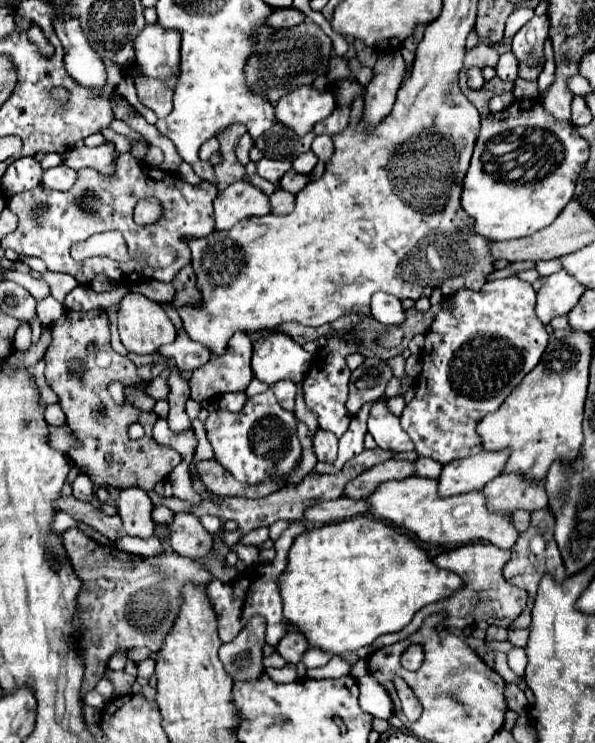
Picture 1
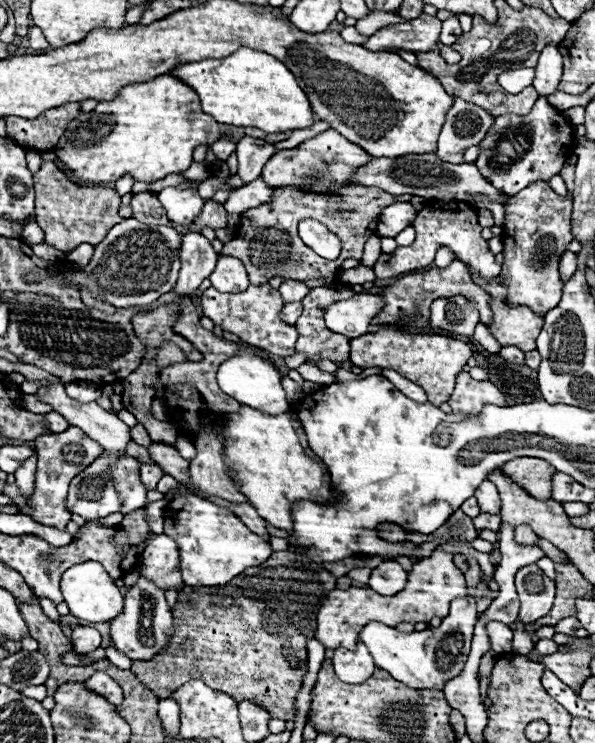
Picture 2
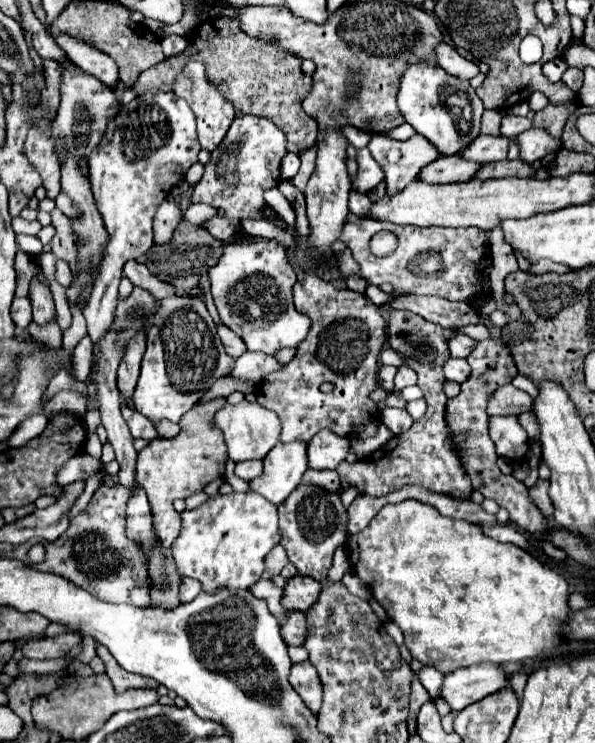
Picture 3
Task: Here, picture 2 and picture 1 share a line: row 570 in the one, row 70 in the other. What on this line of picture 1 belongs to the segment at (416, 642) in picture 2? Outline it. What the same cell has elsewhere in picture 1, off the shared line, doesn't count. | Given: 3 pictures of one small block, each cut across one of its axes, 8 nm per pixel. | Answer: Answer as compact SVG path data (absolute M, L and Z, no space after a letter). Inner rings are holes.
M468 68L466 70L466 76L468 76L468 86L472 88L472 90L480 90L482 88L482 84L484 84L484 78L482 78L482 72L480 72L480 68Z

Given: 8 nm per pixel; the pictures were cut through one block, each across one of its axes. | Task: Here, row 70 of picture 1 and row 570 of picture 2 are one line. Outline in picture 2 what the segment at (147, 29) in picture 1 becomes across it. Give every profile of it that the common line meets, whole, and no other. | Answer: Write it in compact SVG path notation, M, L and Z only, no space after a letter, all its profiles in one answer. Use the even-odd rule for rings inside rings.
M166 534L152 536L142 552L140 574L152 580L158 588L182 588L182 576L178 572L178 544Z

